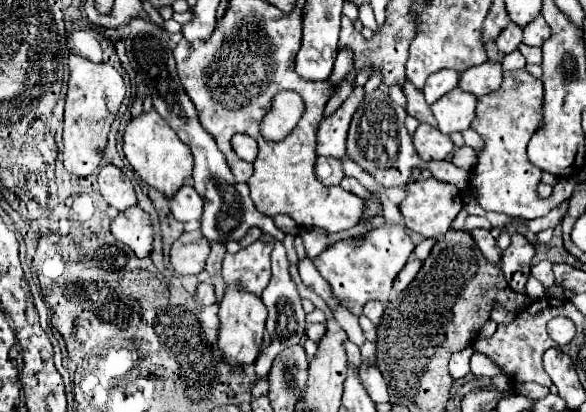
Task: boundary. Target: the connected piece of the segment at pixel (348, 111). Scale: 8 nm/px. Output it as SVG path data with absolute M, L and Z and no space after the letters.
M355 87L353 93L347 97L347 101L329 117L325 117L319 123L317 131L317 153L323 157L333 157L333 159L343 159L345 157L345 139L347 139L347 129L351 123L351 117L359 103L363 101L365 93L363 87Z

